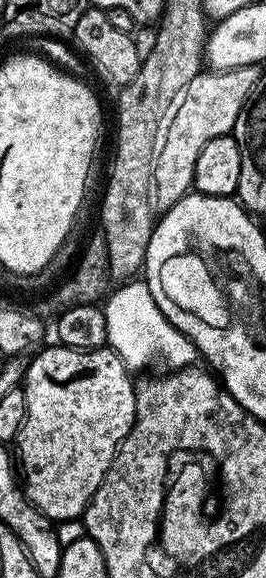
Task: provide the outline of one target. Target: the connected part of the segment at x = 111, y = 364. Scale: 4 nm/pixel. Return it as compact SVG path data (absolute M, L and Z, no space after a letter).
M61 344L53 345L39 349L26 367L24 389L28 412L17 436L16 447L20 459L20 482L26 497L45 518L57 524L81 519L96 488L100 488L114 457L118 455L118 447L134 423L136 382L120 355L109 348L73 350Z

